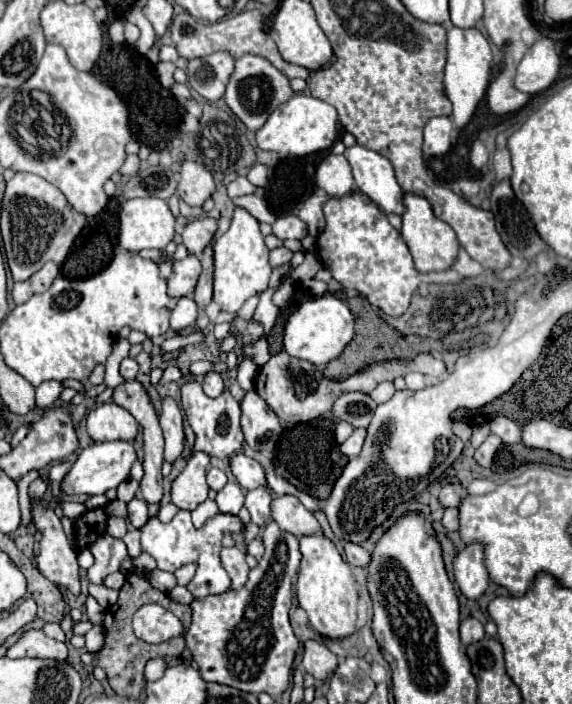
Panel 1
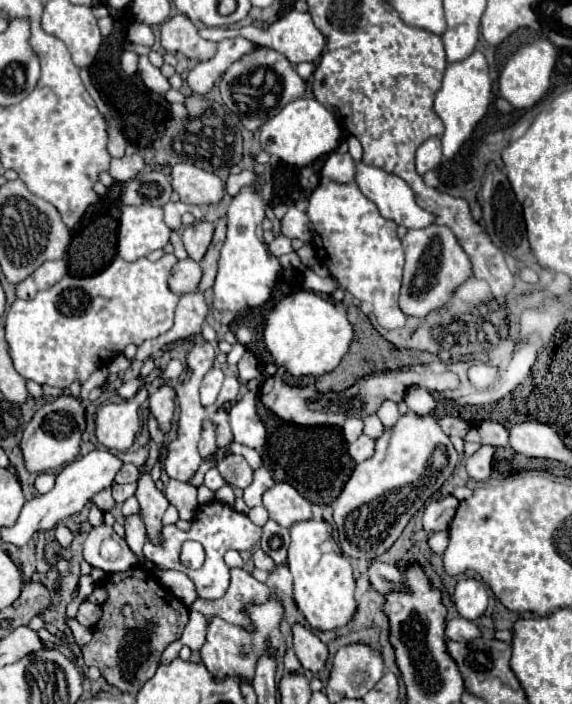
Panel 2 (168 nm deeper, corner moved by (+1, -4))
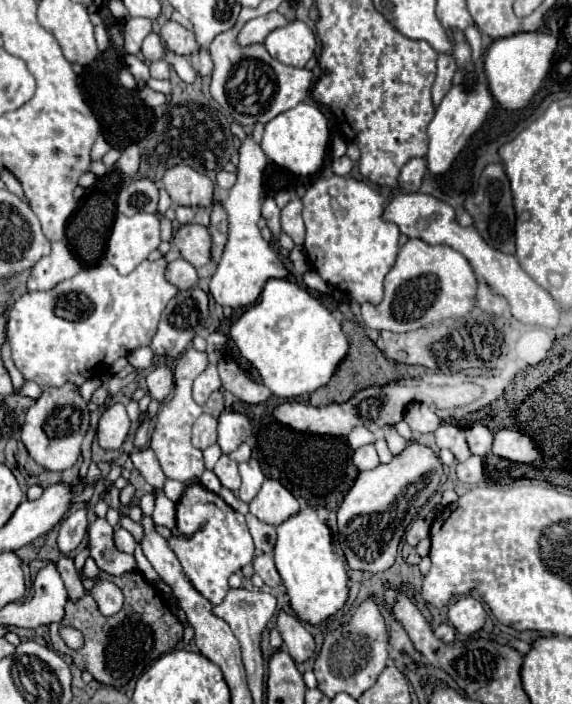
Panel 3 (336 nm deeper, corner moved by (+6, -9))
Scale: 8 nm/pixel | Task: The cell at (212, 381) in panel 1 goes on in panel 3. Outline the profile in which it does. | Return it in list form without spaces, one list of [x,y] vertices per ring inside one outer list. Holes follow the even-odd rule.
[[[208,365],[208,367],[196,377],[196,381],[194,381],[194,389],[192,389],[194,401],[196,401],[198,405],[204,405],[204,403],[208,401],[210,393],[214,393],[214,391],[220,389],[220,387],[222,387],[222,383],[220,383],[220,377],[218,377],[216,365]]]

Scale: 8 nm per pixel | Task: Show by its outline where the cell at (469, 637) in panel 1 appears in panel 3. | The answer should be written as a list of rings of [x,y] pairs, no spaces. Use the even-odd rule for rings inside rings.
[[[440,625],[438,629],[434,629],[434,635],[438,639],[442,639],[444,643],[452,643],[456,639],[456,631],[454,631],[452,625]]]

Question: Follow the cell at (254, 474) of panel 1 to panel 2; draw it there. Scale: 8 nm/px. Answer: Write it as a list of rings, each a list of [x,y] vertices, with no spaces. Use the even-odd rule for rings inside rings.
[[[235,454],[225,456],[217,464],[217,470],[221,472],[221,476],[225,478],[227,484],[237,486],[237,488],[247,488],[251,484],[251,478],[253,478],[253,470],[247,464],[247,460],[243,456],[235,456]]]

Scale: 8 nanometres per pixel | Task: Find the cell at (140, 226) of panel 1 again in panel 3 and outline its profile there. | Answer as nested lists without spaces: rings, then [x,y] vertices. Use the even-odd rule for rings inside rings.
[[[136,213],[132,217],[118,215],[110,241],[106,261],[122,275],[134,271],[160,245],[160,223],[154,213]]]

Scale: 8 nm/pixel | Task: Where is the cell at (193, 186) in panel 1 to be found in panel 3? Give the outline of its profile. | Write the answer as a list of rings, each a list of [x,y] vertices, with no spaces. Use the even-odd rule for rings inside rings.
[[[172,167],[164,173],[164,189],[174,205],[210,207],[214,201],[214,183],[192,167]]]

